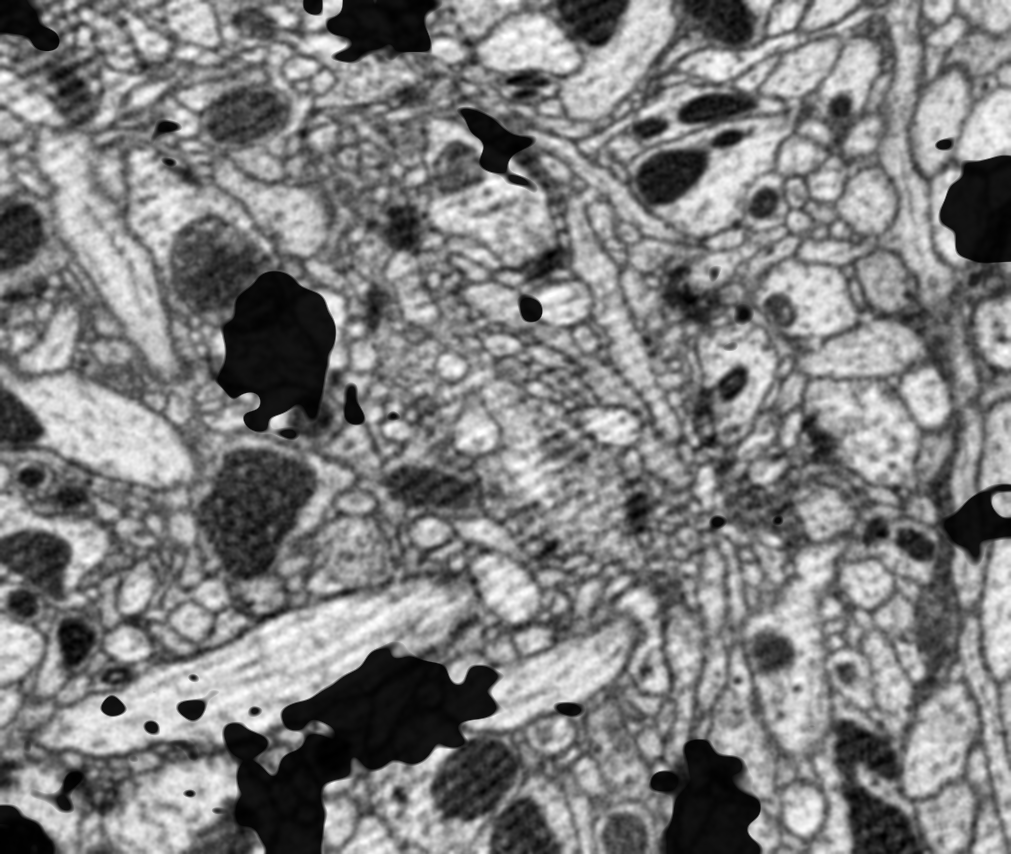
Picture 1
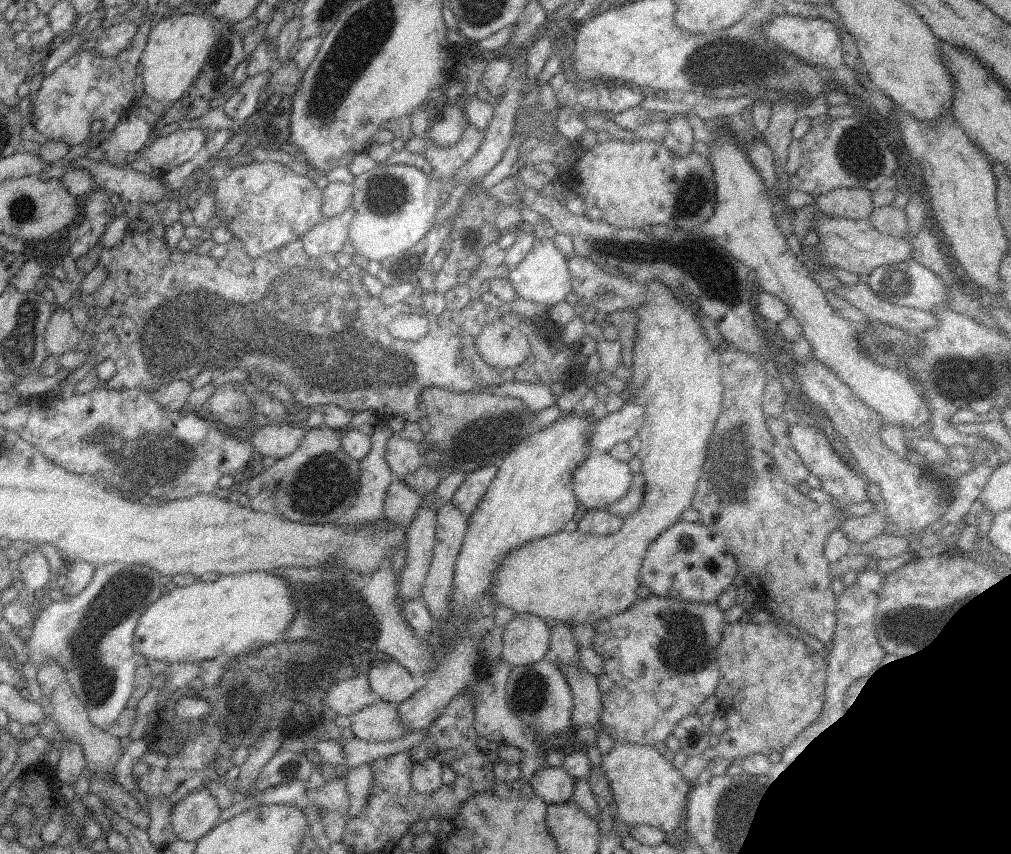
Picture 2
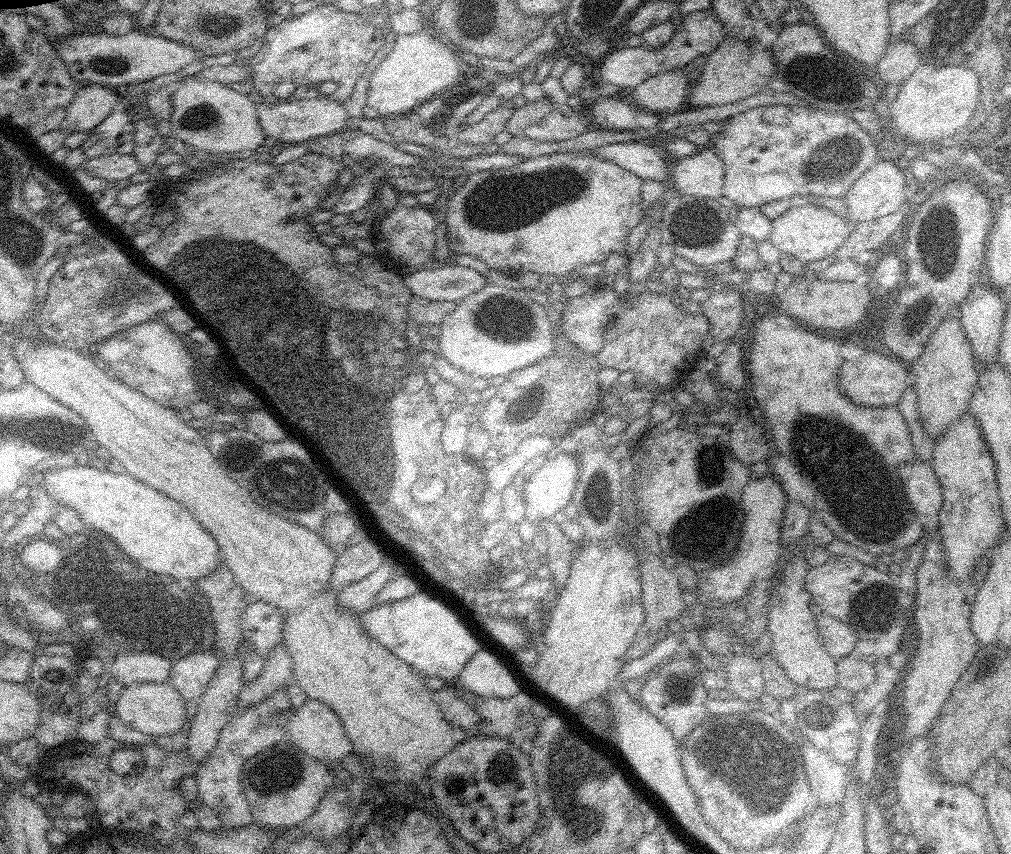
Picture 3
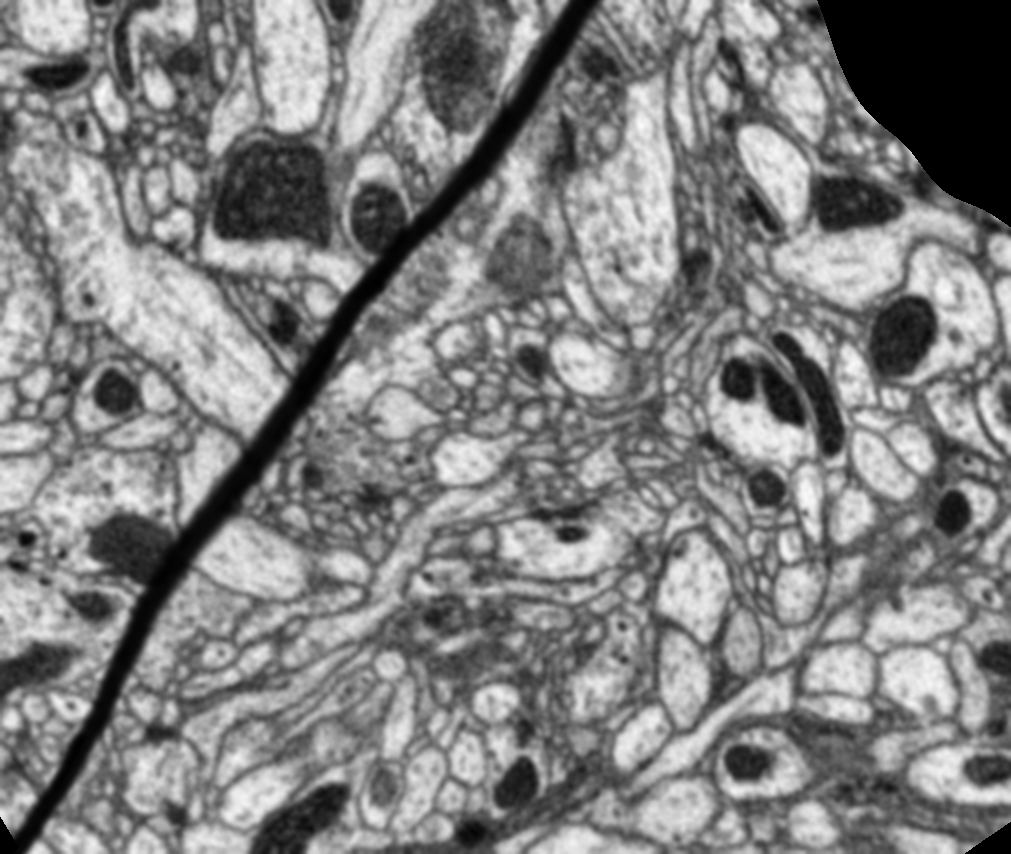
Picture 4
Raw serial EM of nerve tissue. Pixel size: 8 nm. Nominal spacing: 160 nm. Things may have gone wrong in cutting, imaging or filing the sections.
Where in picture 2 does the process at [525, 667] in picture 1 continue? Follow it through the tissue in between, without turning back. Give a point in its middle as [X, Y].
[585, 578]

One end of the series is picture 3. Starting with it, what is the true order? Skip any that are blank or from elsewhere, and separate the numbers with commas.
3, 2, 4, 1

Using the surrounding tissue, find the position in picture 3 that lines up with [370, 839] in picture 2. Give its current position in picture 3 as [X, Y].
[34, 771]

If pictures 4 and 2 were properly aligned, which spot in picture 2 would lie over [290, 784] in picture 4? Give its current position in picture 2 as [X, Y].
[894, 384]

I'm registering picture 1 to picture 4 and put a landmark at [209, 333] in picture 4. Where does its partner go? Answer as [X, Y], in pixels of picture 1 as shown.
[342, 636]

